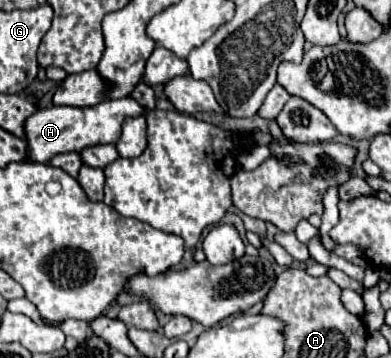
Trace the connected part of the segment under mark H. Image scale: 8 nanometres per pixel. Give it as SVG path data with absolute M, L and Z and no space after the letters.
M108 99L94 107L48 107L38 109L24 121L26 135L26 159L34 163L48 163L58 153L82 151L84 147L100 145L100 143L116 143L122 133L122 121L126 117L136 117L138 113L146 113L134 99Z

